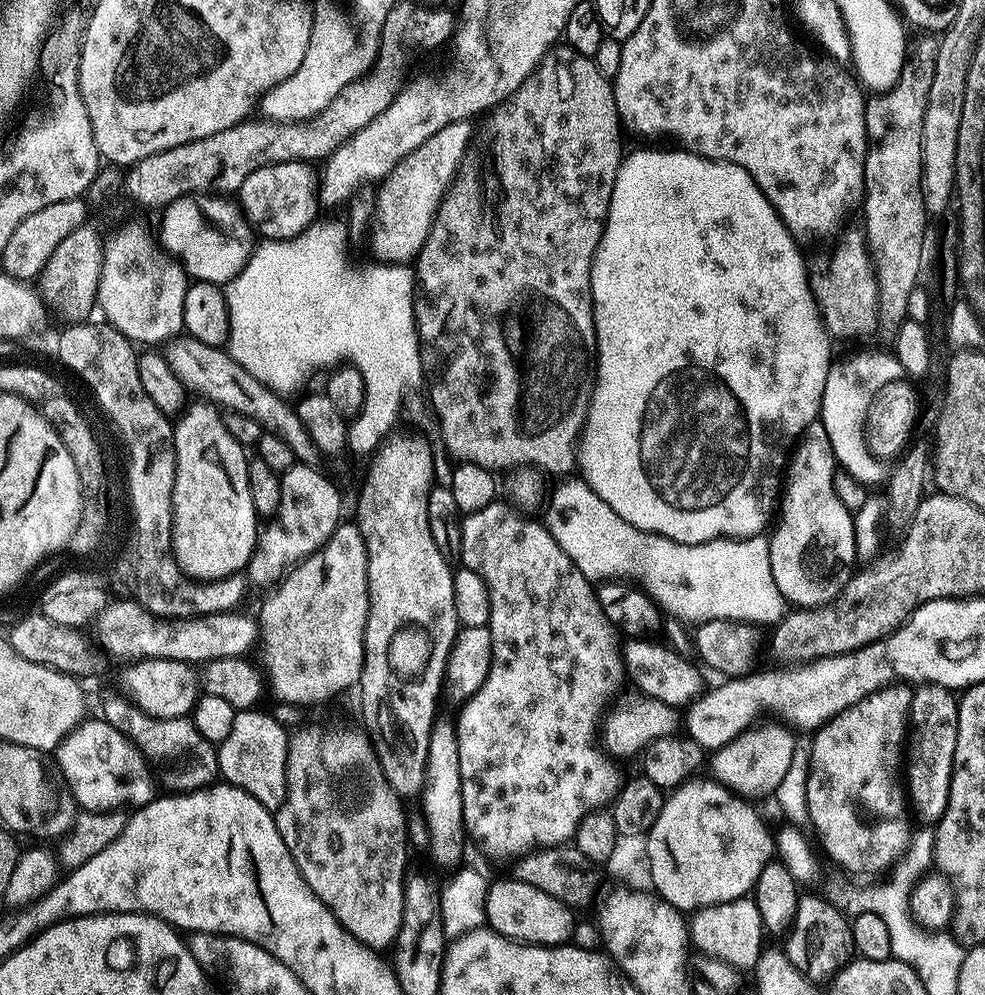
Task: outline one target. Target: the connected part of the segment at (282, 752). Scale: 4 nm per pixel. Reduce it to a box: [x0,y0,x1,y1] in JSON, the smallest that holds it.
[218,711,290,814]

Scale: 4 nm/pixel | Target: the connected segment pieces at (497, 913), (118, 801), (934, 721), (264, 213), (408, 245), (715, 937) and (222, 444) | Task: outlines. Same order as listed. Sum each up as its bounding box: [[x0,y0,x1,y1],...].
[[484,878,573,946],[54,718,157,812],[906,684,959,822],[238,160,322,240],[374,120,472,262],[690,898,766,970],[172,398,258,582]]

